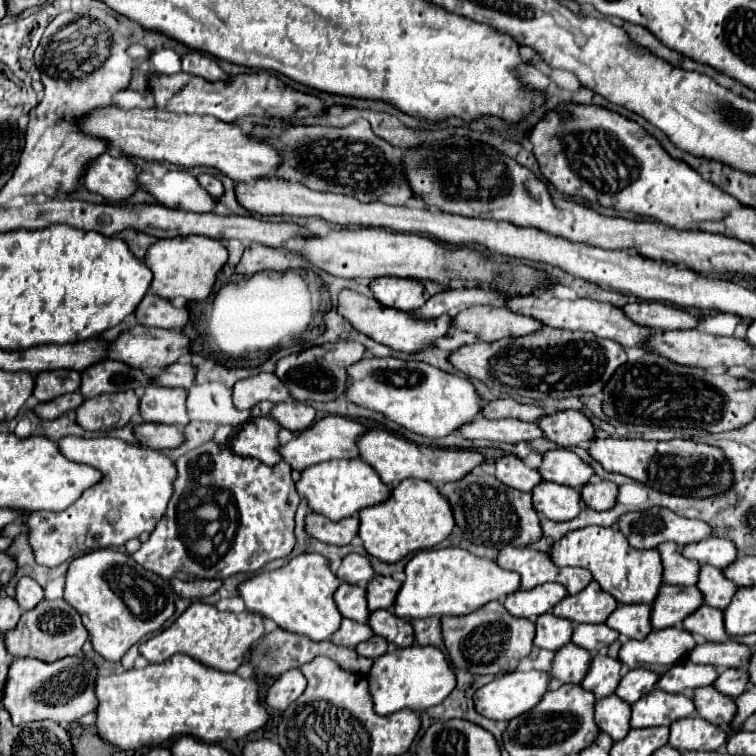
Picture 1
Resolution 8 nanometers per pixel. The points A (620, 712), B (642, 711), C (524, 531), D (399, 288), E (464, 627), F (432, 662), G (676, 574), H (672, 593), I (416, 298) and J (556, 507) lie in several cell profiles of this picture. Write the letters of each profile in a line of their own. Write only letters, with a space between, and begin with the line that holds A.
A
B
C
D I
E
F
G
H
J

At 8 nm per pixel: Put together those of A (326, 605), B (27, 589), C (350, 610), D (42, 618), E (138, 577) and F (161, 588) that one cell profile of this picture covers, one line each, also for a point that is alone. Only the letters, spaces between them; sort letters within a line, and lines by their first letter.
A
B
C
D
E F

